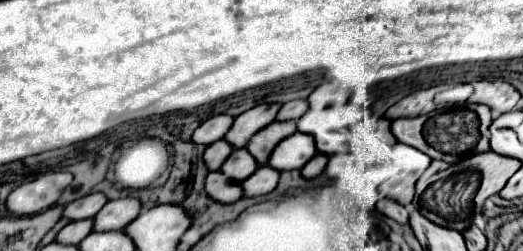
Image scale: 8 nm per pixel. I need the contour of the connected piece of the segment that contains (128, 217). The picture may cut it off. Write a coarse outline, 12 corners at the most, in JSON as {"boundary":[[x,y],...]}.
{"boundary":[[136,197],[108,201],[94,231],[126,229],[140,213]]}

